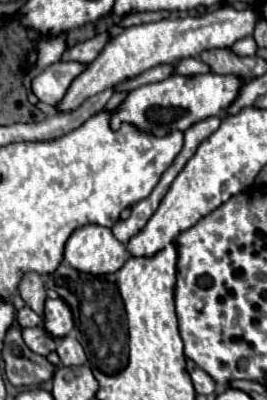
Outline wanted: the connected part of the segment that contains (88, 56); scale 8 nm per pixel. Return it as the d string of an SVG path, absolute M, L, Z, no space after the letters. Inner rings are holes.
M102 33L102 35L96 35L94 39L90 41L84 41L80 45L74 45L68 49L68 61L78 61L78 63L92 63L92 59L96 59L96 55L104 49L104 45L108 43L108 35Z

